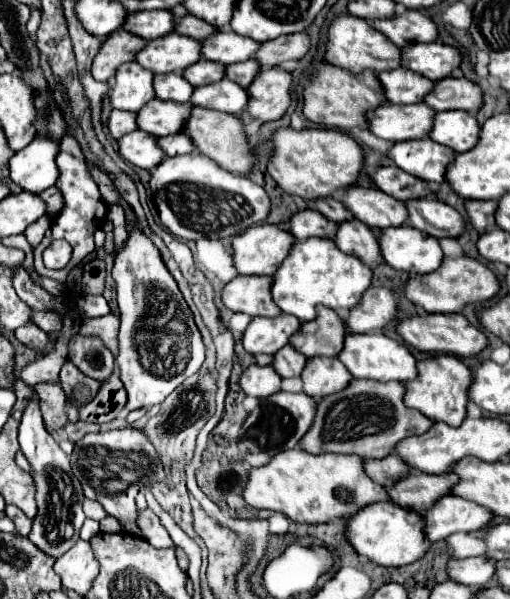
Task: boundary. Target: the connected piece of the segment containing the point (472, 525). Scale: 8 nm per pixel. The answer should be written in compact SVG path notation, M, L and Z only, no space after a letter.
M447 495L437 501L425 515L425 533L429 541L447 539L453 533L473 533L487 527L493 513L483 505L467 501L457 495Z

